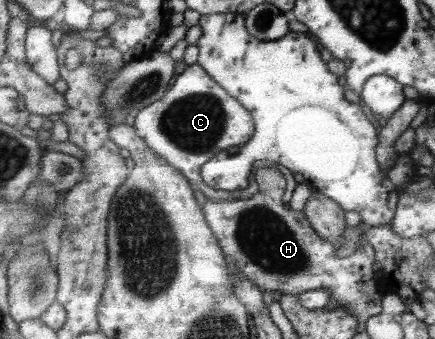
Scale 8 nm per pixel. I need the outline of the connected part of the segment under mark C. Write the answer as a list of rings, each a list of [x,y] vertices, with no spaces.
[[[191,64],[173,82],[169,91],[155,103],[149,104],[135,116],[136,132],[145,139],[149,148],[181,171],[189,179],[194,190],[202,191],[208,200],[234,201],[252,199],[259,191],[257,181],[249,183],[247,189],[221,191],[209,187],[202,177],[202,169],[225,150],[245,146],[256,134],[256,121],[253,114],[228,90],[215,81],[204,66]]]

